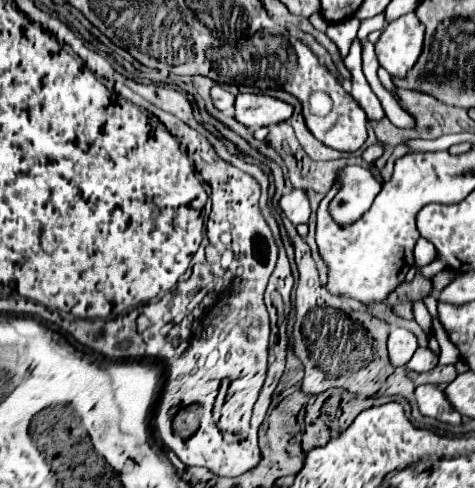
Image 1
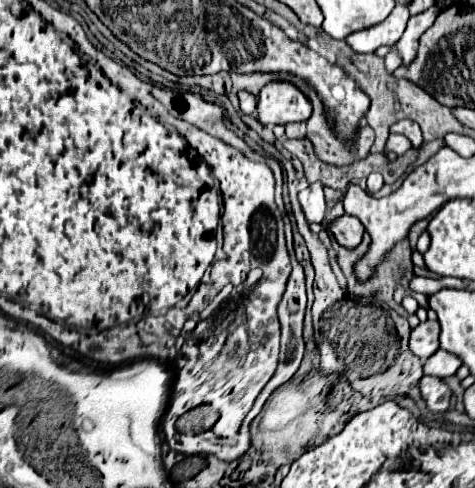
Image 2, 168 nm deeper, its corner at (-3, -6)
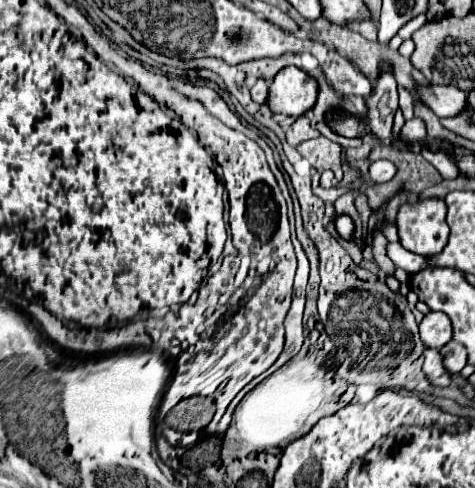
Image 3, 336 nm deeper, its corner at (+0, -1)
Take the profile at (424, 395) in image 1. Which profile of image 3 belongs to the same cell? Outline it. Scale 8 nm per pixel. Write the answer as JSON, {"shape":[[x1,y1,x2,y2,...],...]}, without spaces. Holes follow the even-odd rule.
{"shape":[[426,349,426,351,424,351,424,357,426,357,426,359,424,359,422,371,424,371,426,379,428,379,432,385,436,385,436,387,448,387,448,385,450,385,450,373,444,369,440,353,438,353,436,349]]}

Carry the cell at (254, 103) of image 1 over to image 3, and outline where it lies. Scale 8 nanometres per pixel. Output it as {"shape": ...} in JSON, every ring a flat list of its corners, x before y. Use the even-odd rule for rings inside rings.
{"shape":[[284,67,268,89,268,107,272,113,300,117,314,107,318,83,298,67]]}

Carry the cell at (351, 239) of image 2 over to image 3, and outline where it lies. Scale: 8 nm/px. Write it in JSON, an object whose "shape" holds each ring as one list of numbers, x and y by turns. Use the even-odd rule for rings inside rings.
{"shape":[[346,213,334,215,332,223,334,223,334,227,342,239,354,239,354,221,350,219,350,215,346,215]]}

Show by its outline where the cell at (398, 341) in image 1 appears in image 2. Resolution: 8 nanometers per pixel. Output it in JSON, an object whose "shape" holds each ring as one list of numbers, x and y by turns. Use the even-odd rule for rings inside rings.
{"shape":[[427,320,421,322,411,332,411,352,419,358,429,358,439,350,439,322]]}

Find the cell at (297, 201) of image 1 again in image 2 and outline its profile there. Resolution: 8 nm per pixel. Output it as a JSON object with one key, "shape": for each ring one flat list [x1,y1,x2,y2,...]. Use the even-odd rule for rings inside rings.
{"shape":[[313,182,307,188,299,192,299,202,305,212,305,218,309,222,323,222,325,218,325,196,323,196,323,184]]}

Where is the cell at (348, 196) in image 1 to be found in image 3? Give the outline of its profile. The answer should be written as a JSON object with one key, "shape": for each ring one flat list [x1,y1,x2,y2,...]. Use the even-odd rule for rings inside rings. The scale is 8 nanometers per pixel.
{"shape":[[374,161,374,163,370,165,370,179,372,179,374,183,390,181,390,179,394,177,394,173,396,173,396,167,394,167,394,163,390,163,390,161]]}

